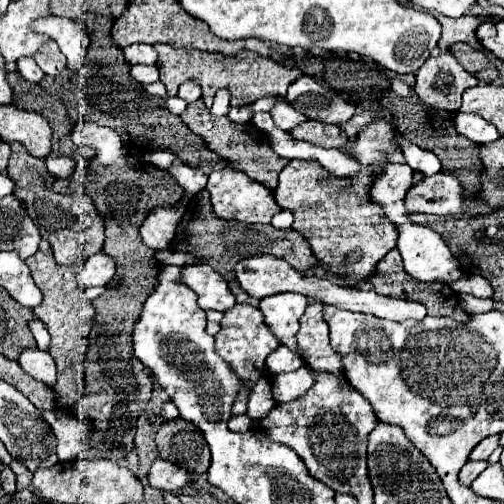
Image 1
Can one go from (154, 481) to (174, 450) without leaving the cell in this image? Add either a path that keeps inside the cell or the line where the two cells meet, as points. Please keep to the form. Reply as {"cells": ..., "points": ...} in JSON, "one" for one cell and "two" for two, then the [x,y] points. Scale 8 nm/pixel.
{"cells":"two","points":[[160,456],[165,461],[170,461],[186,469],[192,477]]}

